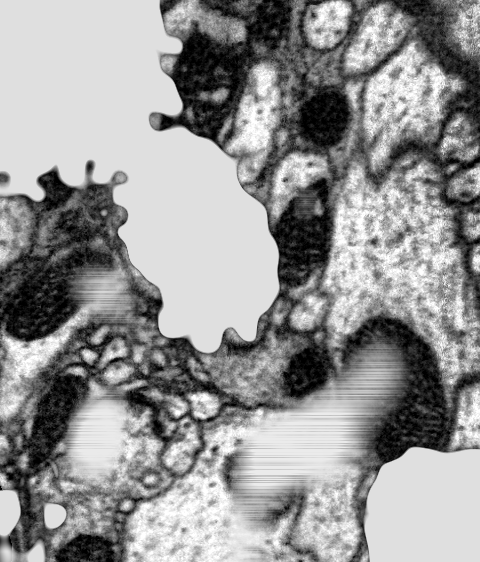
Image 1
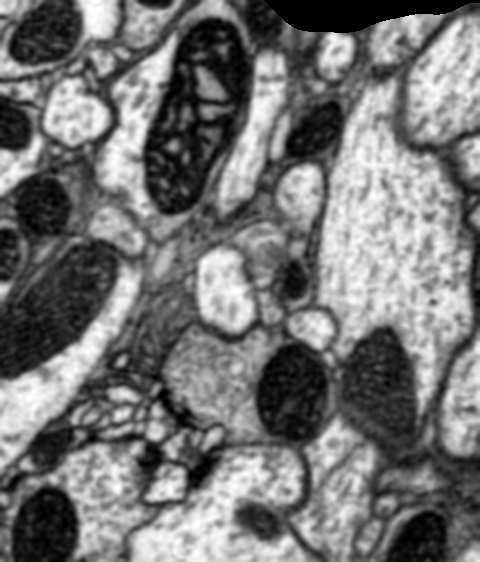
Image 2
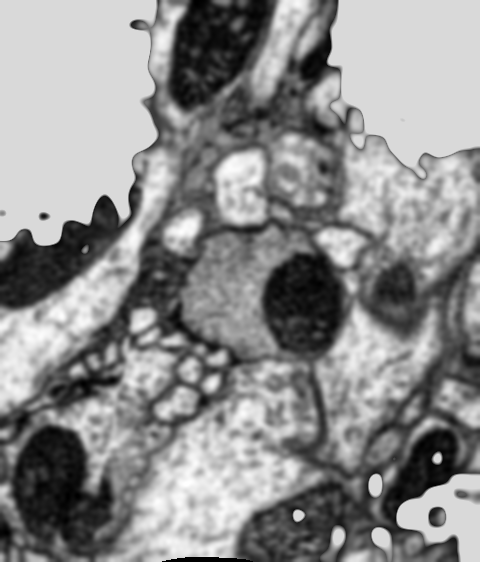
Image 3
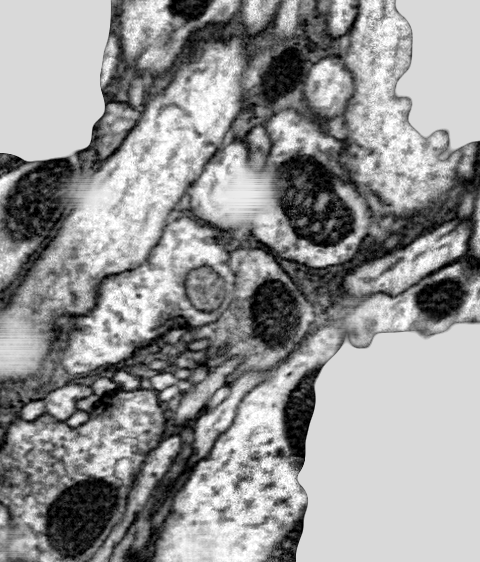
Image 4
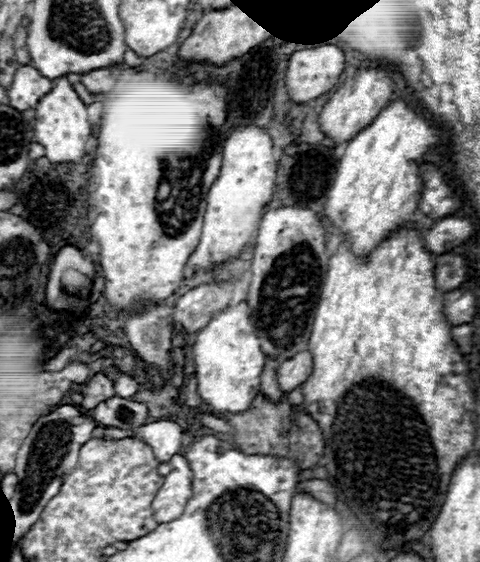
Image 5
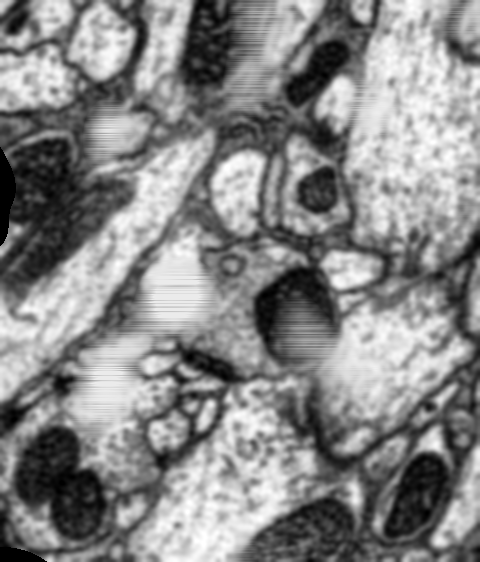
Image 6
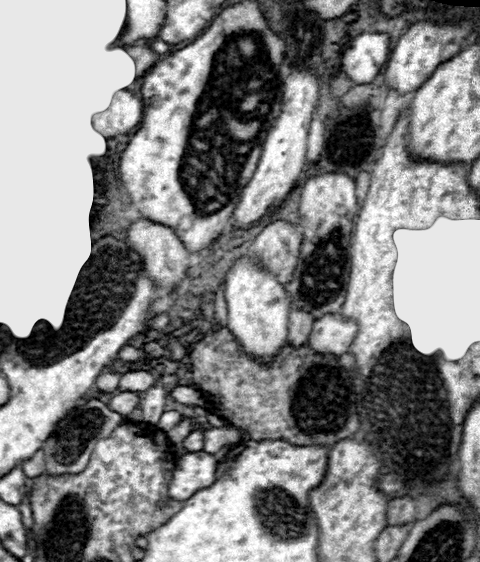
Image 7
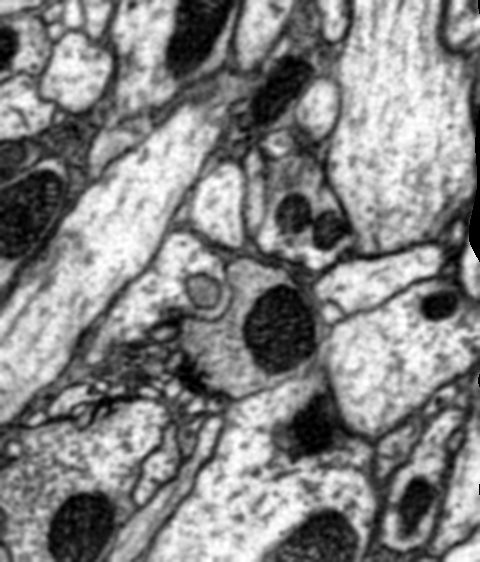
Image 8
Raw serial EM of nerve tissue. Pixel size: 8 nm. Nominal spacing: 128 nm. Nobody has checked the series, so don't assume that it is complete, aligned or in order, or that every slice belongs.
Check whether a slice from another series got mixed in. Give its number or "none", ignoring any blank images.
none

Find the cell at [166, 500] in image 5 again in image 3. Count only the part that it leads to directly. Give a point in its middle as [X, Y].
[183, 402]

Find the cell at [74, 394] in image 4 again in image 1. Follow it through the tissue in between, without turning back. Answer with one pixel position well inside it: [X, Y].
[118, 372]

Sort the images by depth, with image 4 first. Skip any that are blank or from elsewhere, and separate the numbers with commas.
4, 8, 6, 3, 2, 7, 1, 5

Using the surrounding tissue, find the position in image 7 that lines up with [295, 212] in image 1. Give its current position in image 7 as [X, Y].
[317, 252]

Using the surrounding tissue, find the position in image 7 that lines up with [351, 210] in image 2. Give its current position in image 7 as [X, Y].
[384, 203]

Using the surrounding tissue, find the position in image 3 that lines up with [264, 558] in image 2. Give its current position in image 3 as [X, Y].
[270, 481]

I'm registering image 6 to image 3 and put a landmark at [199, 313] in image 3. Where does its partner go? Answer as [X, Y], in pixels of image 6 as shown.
[192, 338]

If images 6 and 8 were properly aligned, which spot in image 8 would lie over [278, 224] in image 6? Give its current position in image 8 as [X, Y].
[260, 249]

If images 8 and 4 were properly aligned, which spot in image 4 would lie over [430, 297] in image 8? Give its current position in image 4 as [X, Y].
[429, 296]

